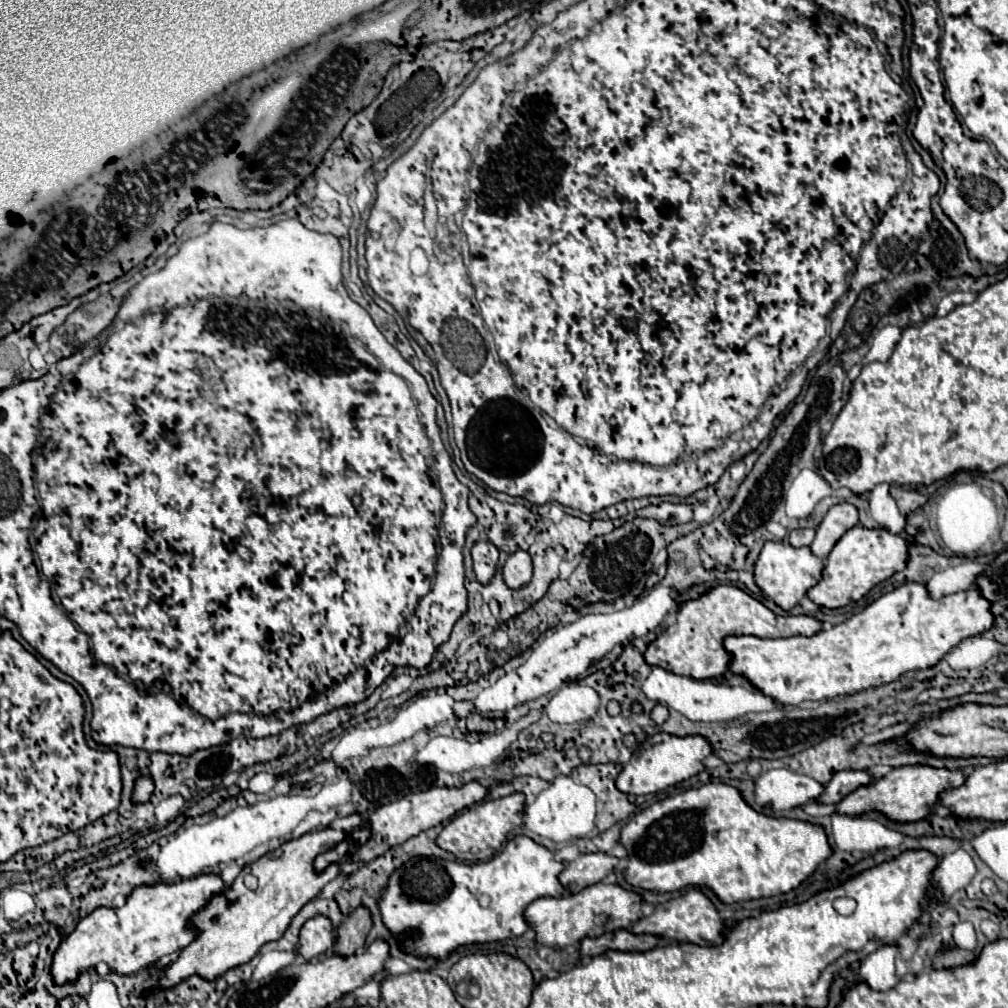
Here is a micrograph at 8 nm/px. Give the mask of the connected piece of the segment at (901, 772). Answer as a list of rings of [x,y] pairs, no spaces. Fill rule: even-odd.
[[[924,765],[914,767],[898,767],[892,769],[882,779],[870,781],[866,787],[858,787],[858,791],[852,791],[836,805],[836,813],[840,815],[862,815],[868,811],[878,811],[886,815],[892,821],[898,823],[912,823],[928,817],[934,807],[938,805],[938,795],[946,789],[960,787],[964,783],[964,775],[960,771],[948,771],[948,769],[934,769]]]

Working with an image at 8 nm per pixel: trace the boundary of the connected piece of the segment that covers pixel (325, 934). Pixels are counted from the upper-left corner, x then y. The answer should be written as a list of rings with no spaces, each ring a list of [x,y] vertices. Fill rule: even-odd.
[[[318,915],[308,919],[302,929],[300,929],[300,941],[298,941],[298,955],[304,959],[314,959],[334,945],[334,925],[330,923],[328,917]]]

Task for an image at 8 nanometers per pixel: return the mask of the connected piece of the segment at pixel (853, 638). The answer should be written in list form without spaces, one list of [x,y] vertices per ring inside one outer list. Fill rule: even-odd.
[[[904,583],[848,621],[818,635],[786,639],[726,637],[724,647],[734,657],[730,661],[732,673],[744,675],[780,705],[798,705],[802,701],[852,695],[868,687],[892,683],[908,671],[934,667],[962,639],[988,631],[994,619],[990,603],[974,589],[932,599],[924,583]]]

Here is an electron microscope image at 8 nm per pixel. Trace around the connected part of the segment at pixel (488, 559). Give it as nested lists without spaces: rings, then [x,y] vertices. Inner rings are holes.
[[[482,539],[472,547],[472,561],[474,561],[474,575],[476,575],[478,583],[486,585],[486,583],[490,583],[490,579],[496,571],[498,549],[492,543]]]

